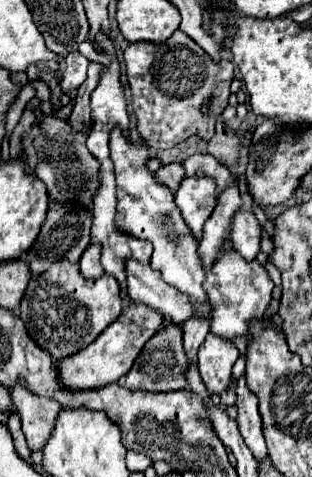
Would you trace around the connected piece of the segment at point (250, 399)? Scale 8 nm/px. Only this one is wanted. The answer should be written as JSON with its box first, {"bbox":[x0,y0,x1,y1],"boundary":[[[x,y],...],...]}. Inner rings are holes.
{"bbox":[236,377,268,461],"boundary":[[[244,377],[236,381],[236,405],[238,405],[238,429],[244,437],[244,443],[254,453],[256,461],[266,461],[268,449],[262,437],[262,417],[258,413],[258,399],[244,383]]]}

